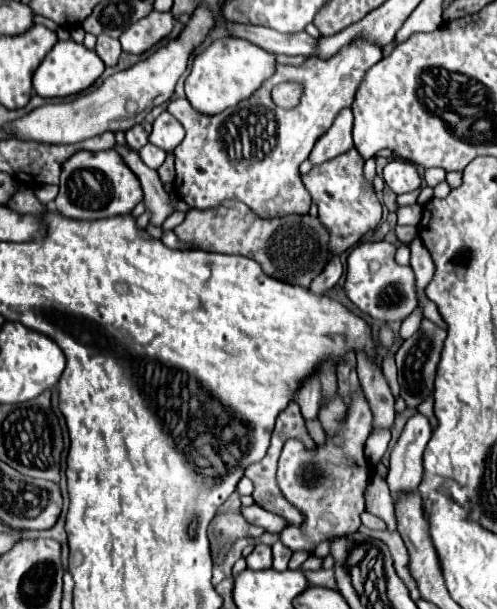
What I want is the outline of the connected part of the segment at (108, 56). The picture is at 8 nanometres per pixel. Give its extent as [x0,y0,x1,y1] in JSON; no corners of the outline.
[96,35,122,65]

